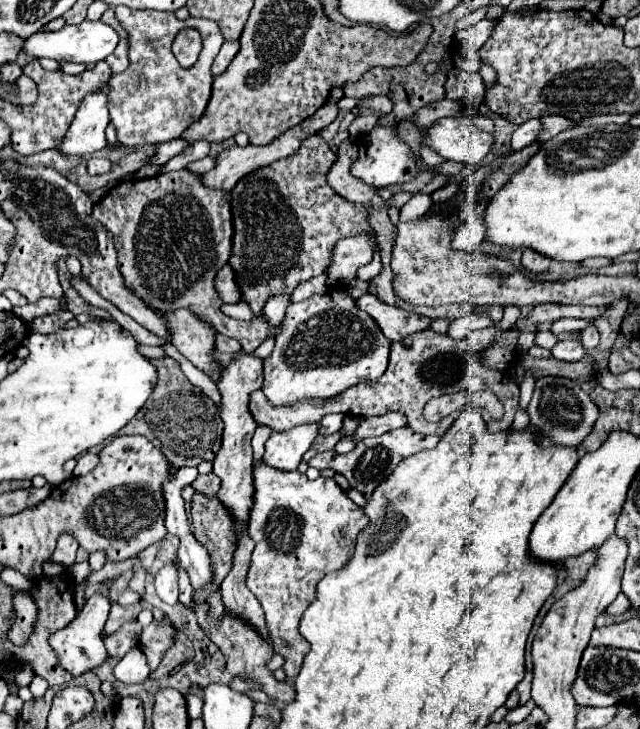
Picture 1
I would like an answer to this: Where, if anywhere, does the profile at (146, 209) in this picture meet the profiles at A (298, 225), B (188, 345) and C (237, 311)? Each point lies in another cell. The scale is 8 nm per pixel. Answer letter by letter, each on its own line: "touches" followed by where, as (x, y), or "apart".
A: touches (231, 227)
B: touches (196, 316)
C: touches (231, 316)

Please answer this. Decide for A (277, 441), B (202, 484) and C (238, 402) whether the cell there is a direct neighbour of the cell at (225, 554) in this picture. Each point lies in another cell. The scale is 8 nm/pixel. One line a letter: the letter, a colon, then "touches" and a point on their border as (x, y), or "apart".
A: apart
B: touches (204, 494)
C: touches (228, 518)

